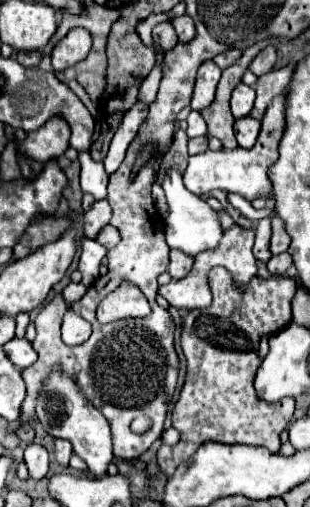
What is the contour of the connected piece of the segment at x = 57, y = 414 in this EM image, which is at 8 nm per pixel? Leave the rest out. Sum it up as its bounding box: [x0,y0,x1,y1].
[36,369,112,477]

